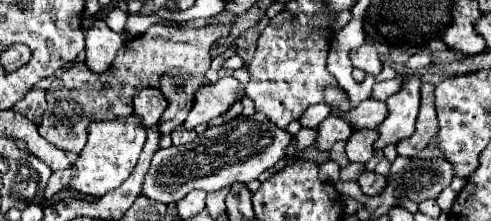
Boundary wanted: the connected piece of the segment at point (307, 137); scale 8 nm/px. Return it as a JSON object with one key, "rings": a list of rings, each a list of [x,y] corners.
{"rings":[[[301,128],[297,134],[297,146],[295,152],[303,152],[305,148],[309,148],[315,142],[315,134],[317,130],[309,130],[309,128]]]}

